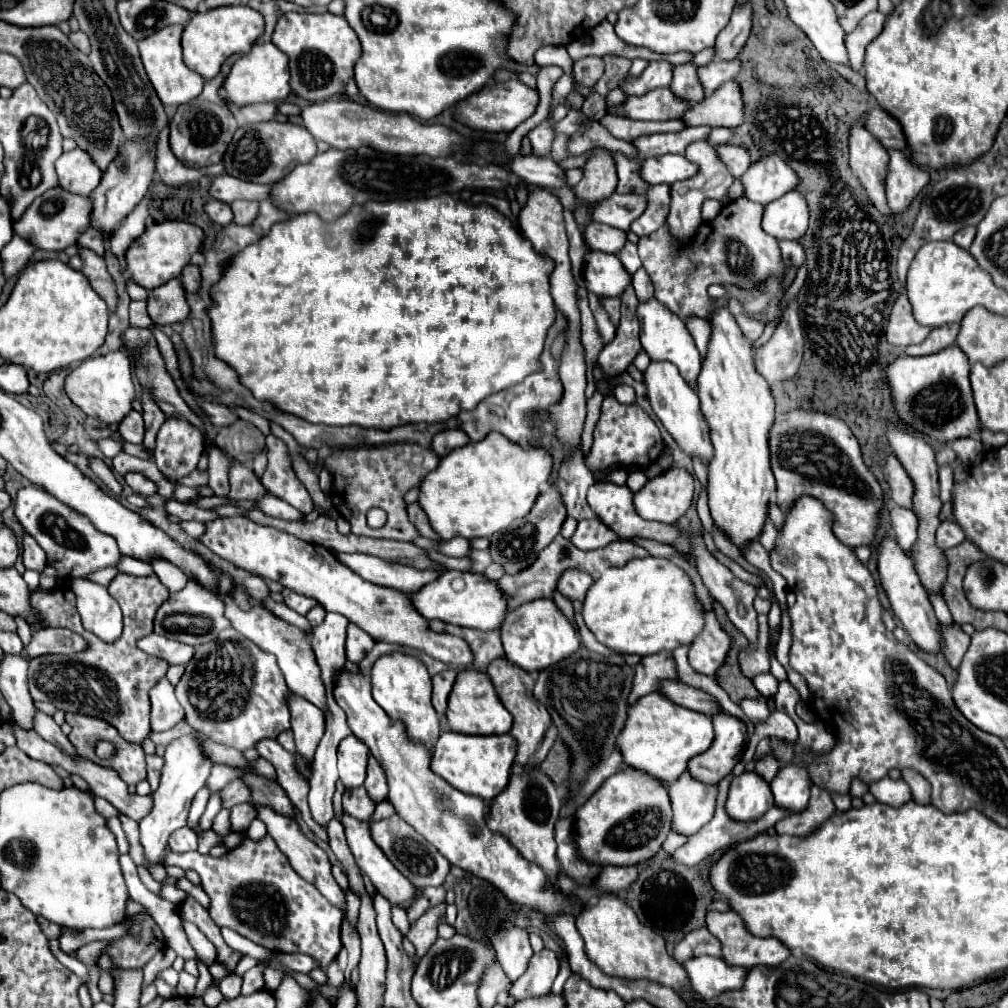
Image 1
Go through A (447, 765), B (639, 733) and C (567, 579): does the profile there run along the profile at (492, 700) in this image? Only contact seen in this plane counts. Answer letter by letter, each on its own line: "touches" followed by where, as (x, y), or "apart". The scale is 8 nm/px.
A: touches (478, 734)
B: apart
C: apart

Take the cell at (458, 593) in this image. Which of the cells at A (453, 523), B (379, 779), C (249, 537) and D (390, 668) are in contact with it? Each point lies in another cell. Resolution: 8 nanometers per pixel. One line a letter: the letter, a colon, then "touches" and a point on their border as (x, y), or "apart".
A: apart
B: apart
C: touches (414, 610)
D: apart

